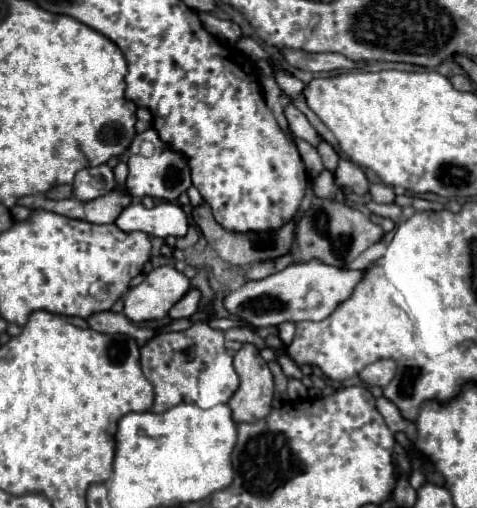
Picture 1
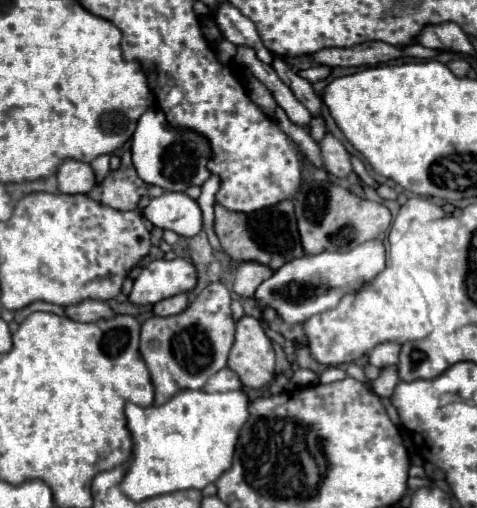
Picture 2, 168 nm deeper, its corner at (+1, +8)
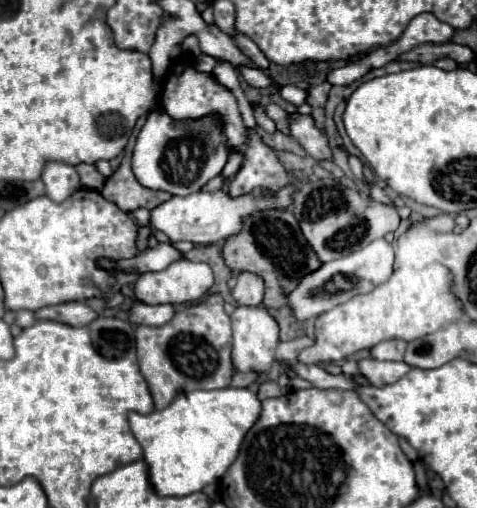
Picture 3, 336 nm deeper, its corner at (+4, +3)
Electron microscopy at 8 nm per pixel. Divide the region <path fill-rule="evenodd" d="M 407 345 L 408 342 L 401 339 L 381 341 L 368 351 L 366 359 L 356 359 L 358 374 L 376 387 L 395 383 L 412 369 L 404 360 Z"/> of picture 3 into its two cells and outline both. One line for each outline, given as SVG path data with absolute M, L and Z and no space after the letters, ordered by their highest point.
M388 339L381 341L368 351L368 355L382 361L401 361L407 350L407 341L401 339Z
M368 354L365 357L366 359L360 359L360 357L356 359L358 374L365 376L366 380L376 387L393 384L412 369L405 360L382 361Z

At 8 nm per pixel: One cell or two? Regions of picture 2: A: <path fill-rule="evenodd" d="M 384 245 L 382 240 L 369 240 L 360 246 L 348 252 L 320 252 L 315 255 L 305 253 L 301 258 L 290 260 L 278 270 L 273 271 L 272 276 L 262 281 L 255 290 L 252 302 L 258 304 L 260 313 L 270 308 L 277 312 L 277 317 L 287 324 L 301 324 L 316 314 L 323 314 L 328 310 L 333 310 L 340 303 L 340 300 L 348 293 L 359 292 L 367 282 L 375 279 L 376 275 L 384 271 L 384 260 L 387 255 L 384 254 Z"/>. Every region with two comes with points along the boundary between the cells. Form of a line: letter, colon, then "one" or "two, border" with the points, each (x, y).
A: one

